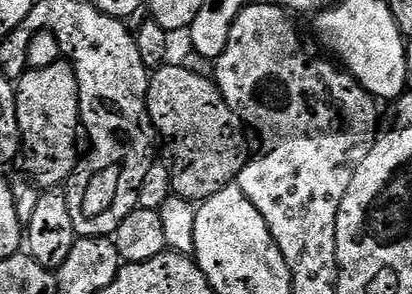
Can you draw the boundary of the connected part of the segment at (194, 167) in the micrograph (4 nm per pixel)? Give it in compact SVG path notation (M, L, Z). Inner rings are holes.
M172 64L161 65L148 78L148 114L157 134L172 144L170 164L173 194L187 201L199 203L239 178L250 156L249 134L240 116L226 103L215 80L208 78L207 81L202 74L195 73L192 69L183 69L180 65Z

